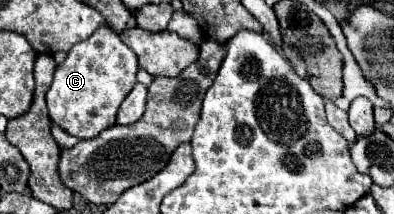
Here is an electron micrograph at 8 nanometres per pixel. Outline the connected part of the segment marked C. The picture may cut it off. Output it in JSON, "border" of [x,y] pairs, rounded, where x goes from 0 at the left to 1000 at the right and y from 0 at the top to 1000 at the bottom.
{"border":[[[251,121],[221,187],[190,206],[165,290],[140,327],[135,393],[119,430],[129,561],[195,645],[241,645],[292,579],[297,514],[343,402],[348,262],[332,243],[282,121]]]}

